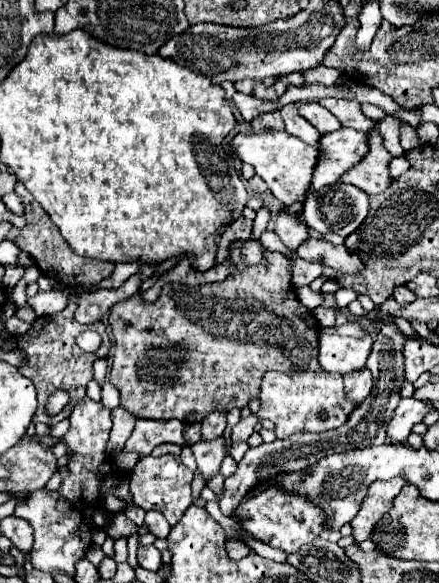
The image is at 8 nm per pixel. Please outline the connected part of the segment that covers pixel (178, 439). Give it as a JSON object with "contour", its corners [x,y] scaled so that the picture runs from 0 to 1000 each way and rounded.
{"contour":[[[312,719],[298,750],[285,760],[285,774],[308,774],[312,780],[339,780],[367,760],[417,760],[417,726],[390,722],[339,722]]]}

